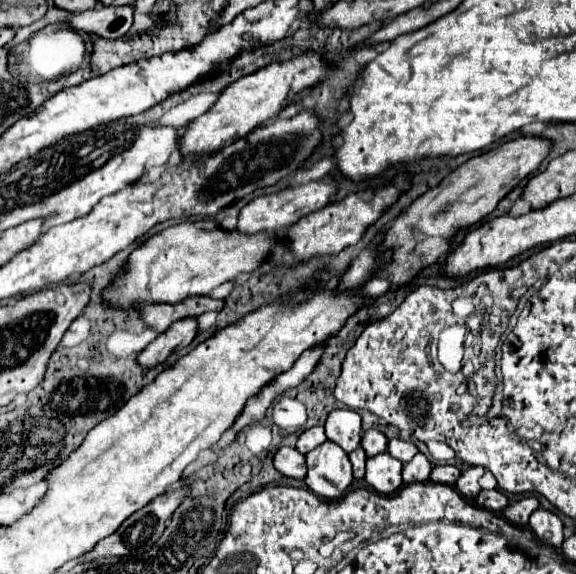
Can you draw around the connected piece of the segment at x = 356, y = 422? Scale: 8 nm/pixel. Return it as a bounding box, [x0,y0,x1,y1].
[324,410,362,452]

